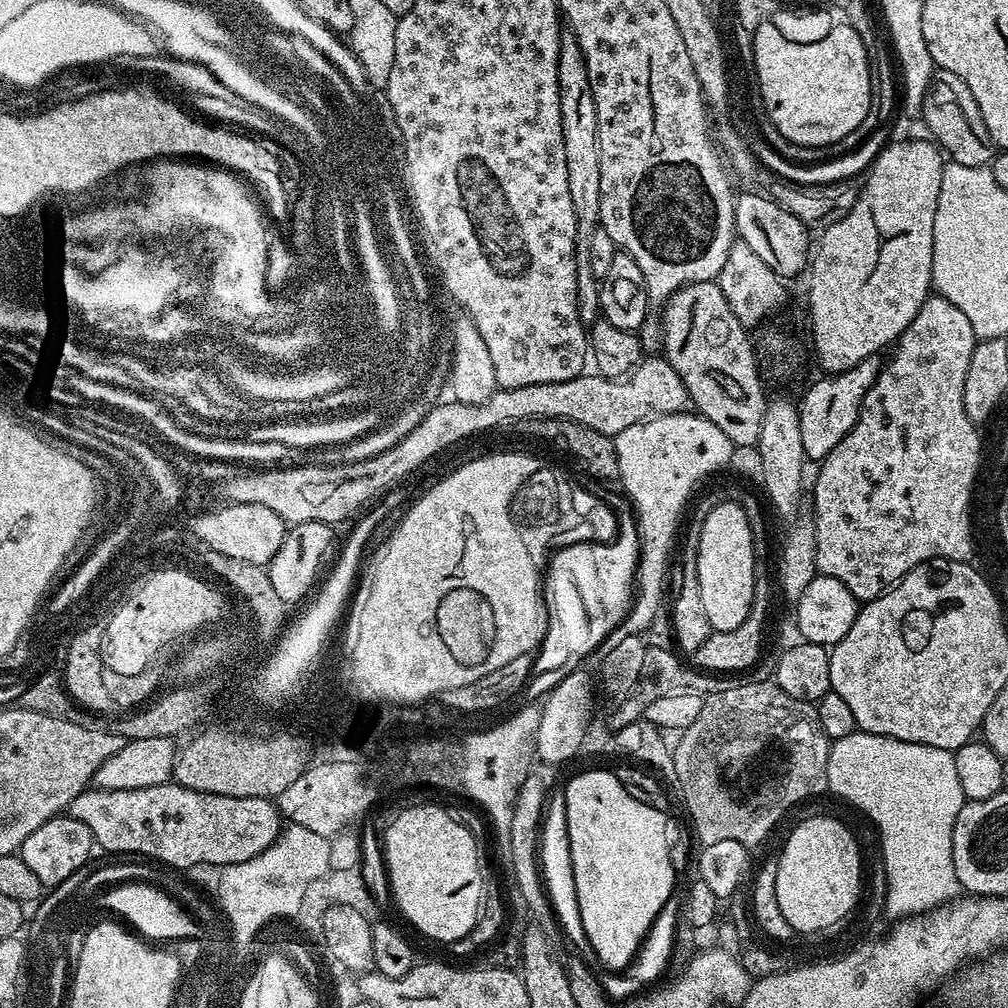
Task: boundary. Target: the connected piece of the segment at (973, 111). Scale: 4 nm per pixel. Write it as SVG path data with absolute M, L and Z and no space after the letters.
M942 71L935 73L932 87L924 98L923 116L924 124L928 127L927 135L947 153L951 163L975 168L991 165L994 145L990 130L986 130L986 122L982 122L982 110L978 110L978 102L974 102L970 86L966 86L966 82L958 78L958 74Z

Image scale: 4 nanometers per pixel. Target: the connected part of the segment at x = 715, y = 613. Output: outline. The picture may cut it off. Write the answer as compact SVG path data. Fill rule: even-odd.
M728 498L713 507L705 521L698 525L698 532L700 541L695 541L694 544L698 564L698 590L702 590L702 607L706 610L708 625L712 627L713 632L738 630L738 626L742 626L742 622L746 622L750 614L756 593L756 560L751 522L743 505Z

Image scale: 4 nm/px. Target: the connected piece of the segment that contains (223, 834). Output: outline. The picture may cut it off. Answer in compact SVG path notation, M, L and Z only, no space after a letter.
M175 782L167 784L159 784L158 786L146 786L142 790L102 790L101 788L93 787L91 790L86 790L82 794L78 794L74 798L70 814L78 822L86 822L86 826L90 826L90 834L93 841L97 845L100 844L108 852L128 852L124 854L135 854L140 858L147 858L149 861L159 862L161 864L169 864L172 868L183 868L189 870L199 863L206 864L234 864L244 863L248 859L254 858L256 855L262 854L272 843L280 837L282 831L282 815L275 803L267 796L259 796L258 798L234 798L233 796L219 796L213 792L199 792L198 790L190 790L184 788Z

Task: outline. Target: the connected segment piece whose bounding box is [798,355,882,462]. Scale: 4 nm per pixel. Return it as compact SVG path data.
M879 355L862 358L862 362L850 366L850 370L821 375L821 380L814 381L805 390L804 398L799 400L798 407L801 418L802 445L809 461L825 460L830 450L834 450L834 446L838 446L838 442L842 442L842 438L846 438L846 434L854 430L862 402L880 373L882 367L880 359Z

